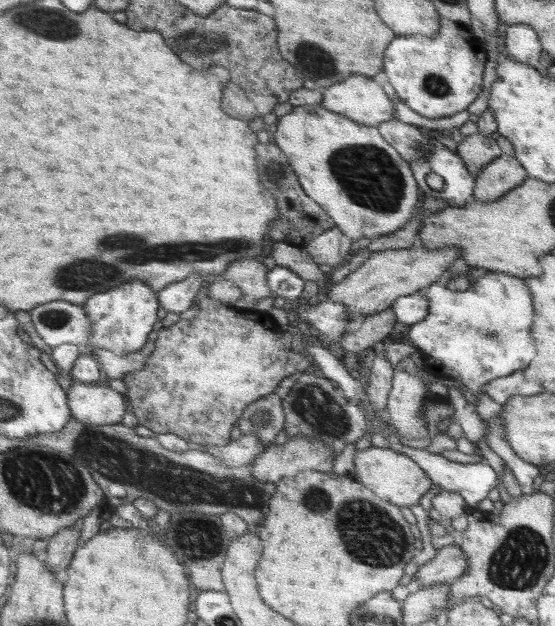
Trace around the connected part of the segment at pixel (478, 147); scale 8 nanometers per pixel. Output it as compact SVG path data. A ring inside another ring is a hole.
M480 133L468 135L457 145L457 153L462 157L462 163L472 175L479 171L497 157L504 155L496 143L495 136L484 137Z

